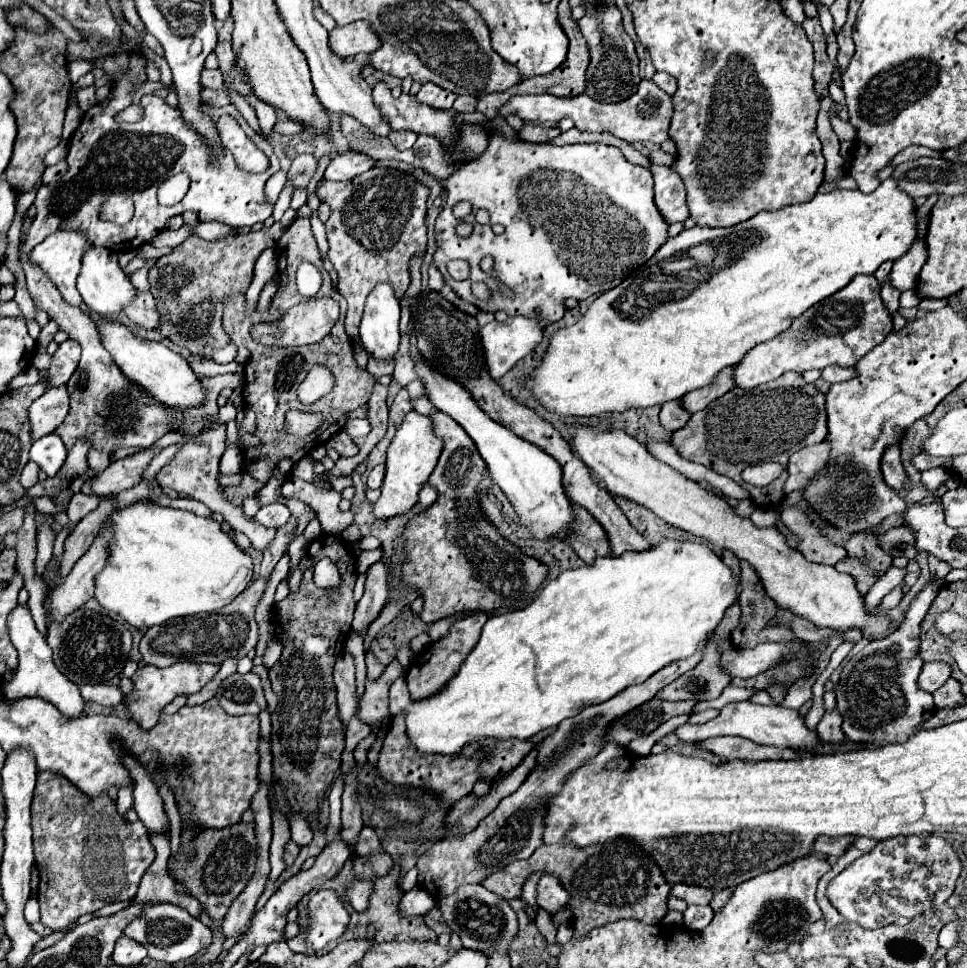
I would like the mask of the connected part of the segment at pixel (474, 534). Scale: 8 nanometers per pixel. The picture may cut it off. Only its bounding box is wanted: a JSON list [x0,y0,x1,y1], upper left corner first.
[403,412,547,622]

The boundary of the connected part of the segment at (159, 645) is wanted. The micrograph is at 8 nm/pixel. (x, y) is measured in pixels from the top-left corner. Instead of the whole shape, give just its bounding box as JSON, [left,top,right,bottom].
[139,516,297,666]

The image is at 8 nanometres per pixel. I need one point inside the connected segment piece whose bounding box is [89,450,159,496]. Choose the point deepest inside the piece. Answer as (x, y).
(123, 474)

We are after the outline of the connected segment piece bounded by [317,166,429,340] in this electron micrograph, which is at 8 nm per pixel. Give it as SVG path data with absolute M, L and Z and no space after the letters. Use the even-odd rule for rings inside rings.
M375 166L347 182L323 180L317 188L317 198L331 208L331 216L325 222L329 260L337 270L337 290L349 304L345 330L351 340L357 340L363 304L373 286L381 280L389 280L395 288L395 296L401 298L411 284L409 262L427 246L425 212L429 188L421 184L413 172Z

